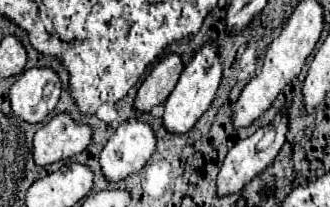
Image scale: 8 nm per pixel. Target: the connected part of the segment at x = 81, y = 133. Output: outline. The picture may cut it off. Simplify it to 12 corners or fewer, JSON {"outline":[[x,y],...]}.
{"outline":[[60,112],[34,134],[34,162],[84,152],[90,124]]}

